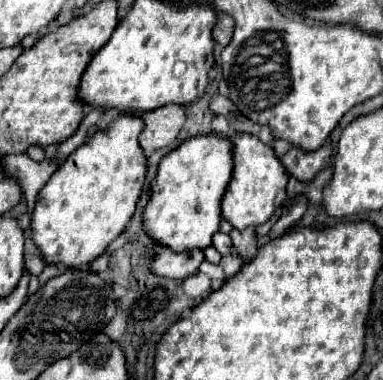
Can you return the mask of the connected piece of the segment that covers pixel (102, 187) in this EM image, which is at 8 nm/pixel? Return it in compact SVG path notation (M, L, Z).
M120 115L104 131L86 139L40 189L28 227L46 265L82 269L122 233L134 215L146 175L146 157L138 149L140 131L140 117Z

